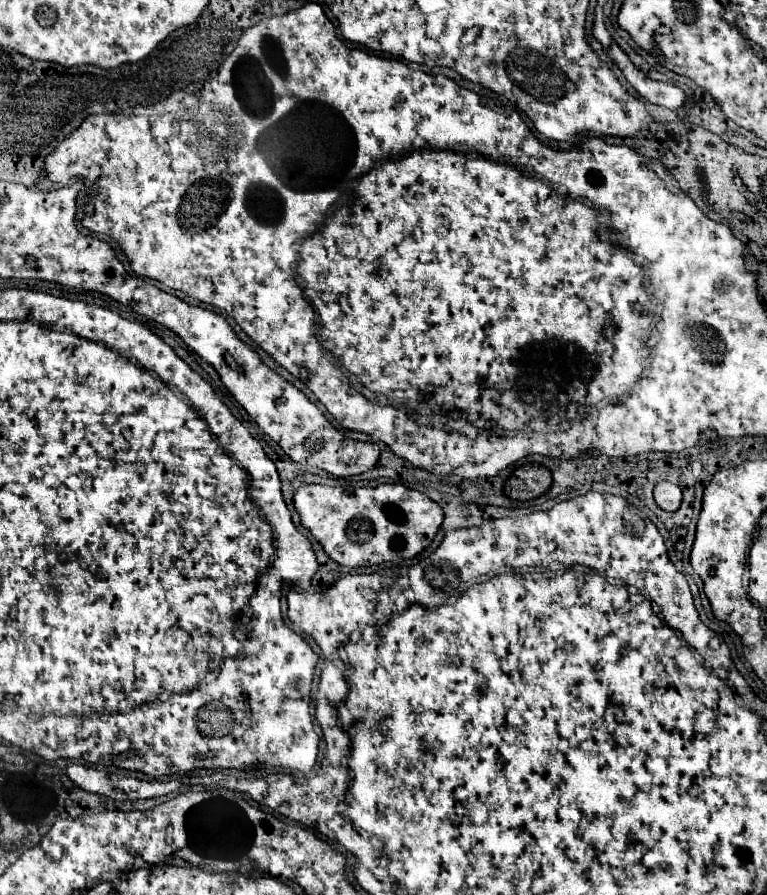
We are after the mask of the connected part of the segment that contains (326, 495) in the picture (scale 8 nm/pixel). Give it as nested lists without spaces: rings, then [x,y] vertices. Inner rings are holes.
[[[304,484],[296,490],[294,504],[302,524],[322,544],[324,552],[346,568],[378,566],[396,562],[396,558],[418,556],[434,540],[444,516],[436,502],[402,484],[352,490]]]

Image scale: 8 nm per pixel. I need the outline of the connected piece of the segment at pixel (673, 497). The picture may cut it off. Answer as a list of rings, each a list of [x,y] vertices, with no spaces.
[[[658,482],[654,488],[656,504],[666,512],[676,512],[682,502],[682,490],[672,482]]]

